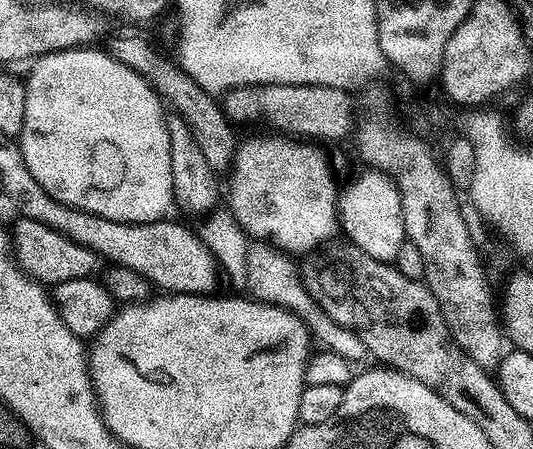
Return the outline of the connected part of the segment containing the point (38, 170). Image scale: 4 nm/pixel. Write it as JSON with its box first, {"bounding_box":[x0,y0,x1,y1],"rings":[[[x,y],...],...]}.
{"bounding_box":[17,46,175,224],"rings":[[[88,46],[86,48],[70,48],[64,52],[50,52],[47,56],[40,56],[30,65],[31,73],[25,76],[25,83],[27,85],[27,93],[25,94],[25,122],[23,123],[23,132],[17,137],[17,143],[19,149],[23,152],[23,165],[29,170],[29,174],[42,186],[47,195],[52,200],[56,200],[58,204],[63,205],[65,208],[75,208],[78,212],[88,212],[93,216],[100,216],[105,220],[112,220],[113,222],[125,222],[126,224],[148,224],[149,222],[157,222],[158,220],[164,219],[168,215],[167,212],[170,208],[173,208],[175,204],[175,195],[173,194],[173,169],[169,163],[169,130],[167,129],[167,116],[165,111],[163,112],[163,106],[165,107],[164,101],[161,99],[160,93],[155,92],[150,83],[144,80],[142,76],[137,75],[133,69],[129,66],[125,66],[119,61],[116,56],[112,56],[110,51],[103,50],[98,52],[100,49],[95,46]]]}

